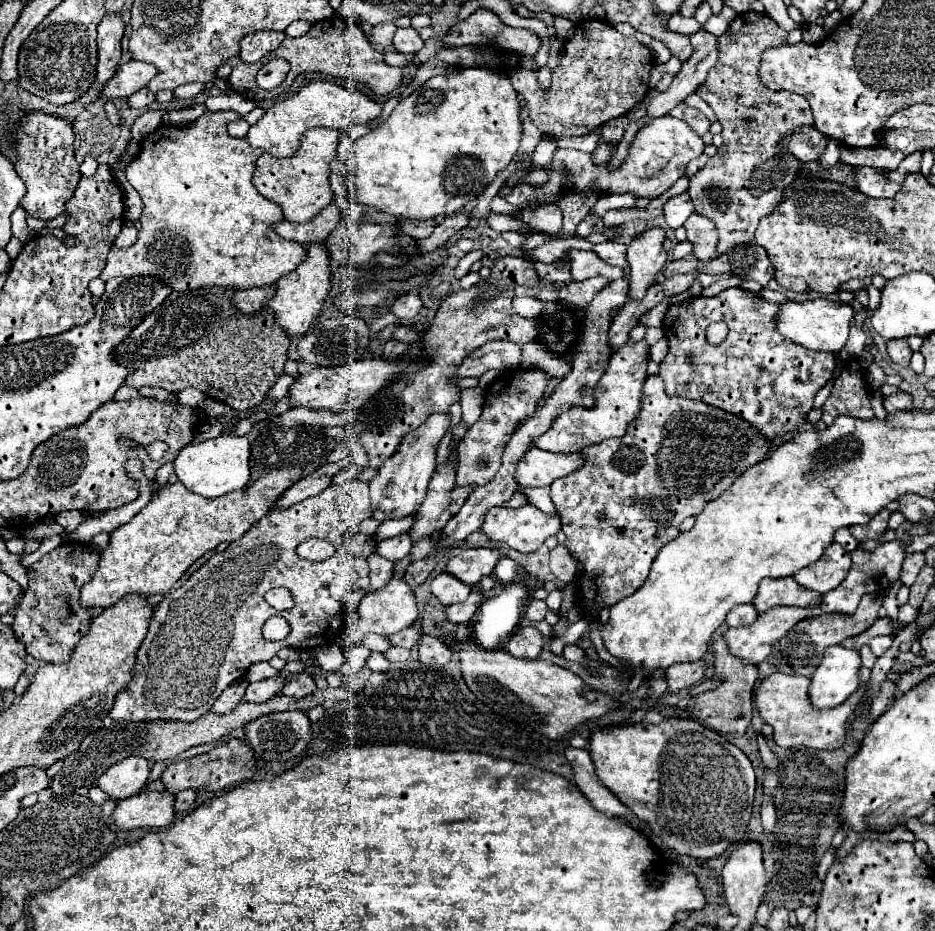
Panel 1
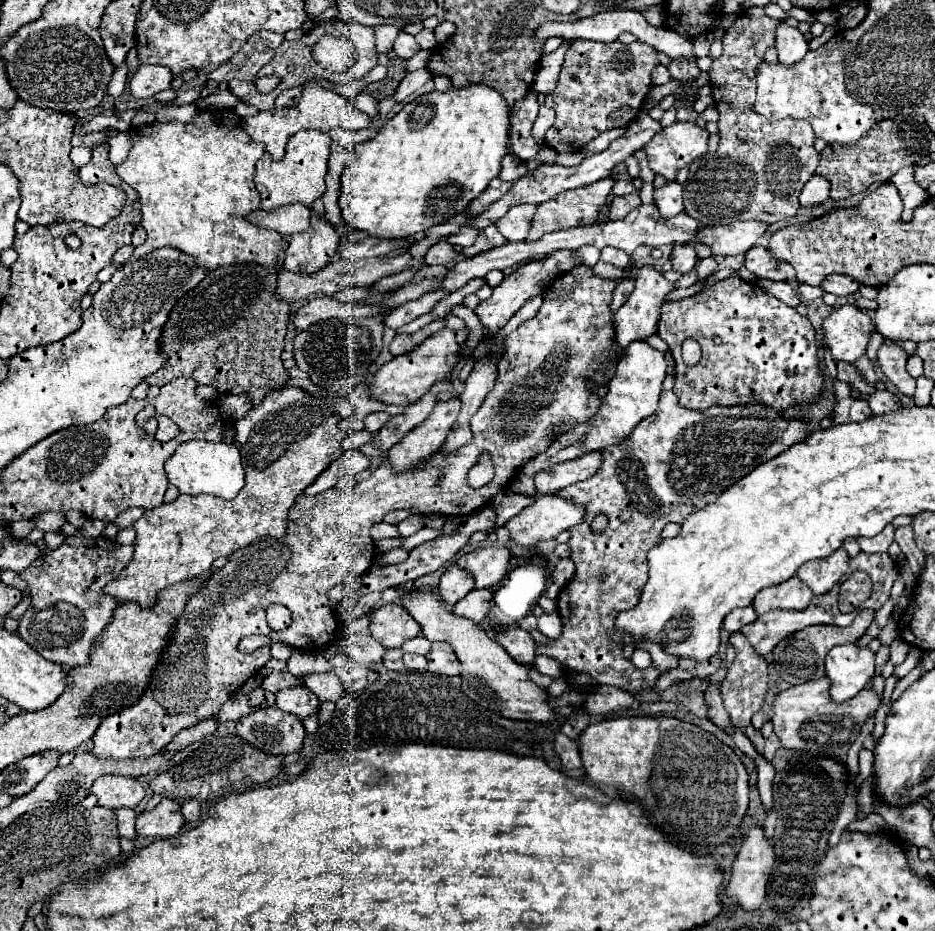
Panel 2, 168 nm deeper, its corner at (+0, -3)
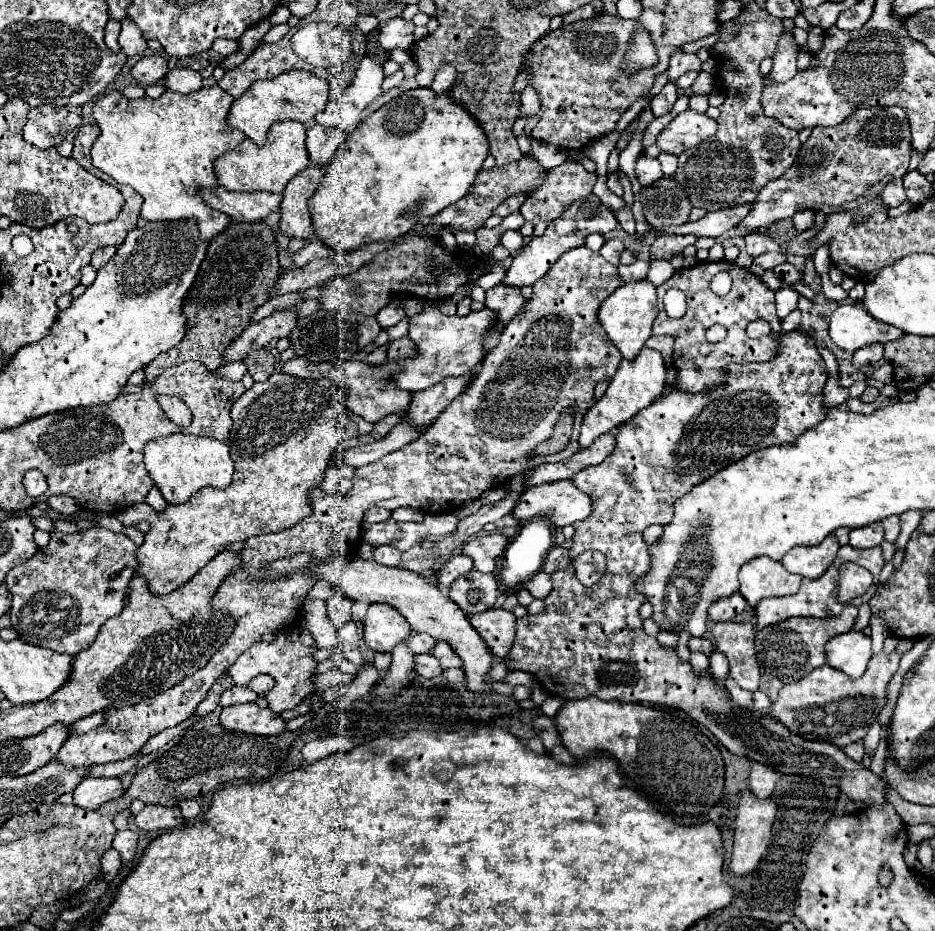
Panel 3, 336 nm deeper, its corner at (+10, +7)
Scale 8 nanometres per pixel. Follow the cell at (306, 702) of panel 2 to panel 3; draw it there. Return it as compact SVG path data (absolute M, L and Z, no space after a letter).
M300 626L292 632L278 632L276 634L276 642L268 644L268 642L256 642L252 648L248 648L244 654L238 656L238 660L228 668L228 674L232 676L236 686L248 686L248 682L258 676L258 674L272 674L276 680L276 686L266 692L266 700L268 700L268 708L276 714L284 712L284 710L294 710L304 696L312 694L312 674L314 674L314 666L316 662L312 660L312 650L316 648L312 634Z

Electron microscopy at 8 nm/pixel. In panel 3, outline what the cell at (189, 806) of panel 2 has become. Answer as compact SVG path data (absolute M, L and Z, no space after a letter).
M182 800L178 806L180 806L180 810L182 810L182 814L184 814L186 820L196 818L198 812L200 812L200 804L196 800Z

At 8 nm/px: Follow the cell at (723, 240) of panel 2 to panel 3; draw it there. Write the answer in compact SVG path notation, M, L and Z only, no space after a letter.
M898 106L860 108L838 126L814 128L810 138L800 146L796 164L778 180L768 184L752 202L752 208L740 224L734 226L738 234L756 232L774 220L788 218L800 208L820 210L822 206L842 206L866 192L868 186L880 182L884 176L904 176L912 154L912 128L906 112Z

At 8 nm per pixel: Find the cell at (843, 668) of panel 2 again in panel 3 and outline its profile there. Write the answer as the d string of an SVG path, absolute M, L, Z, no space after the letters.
M856 630L838 634L826 644L826 664L850 678L858 678L866 670L870 658L870 638Z

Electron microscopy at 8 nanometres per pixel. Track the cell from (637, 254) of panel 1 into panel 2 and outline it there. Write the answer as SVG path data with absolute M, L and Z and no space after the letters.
M644 266L638 270L634 292L628 296L626 304L622 304L620 310L614 314L614 332L616 332L616 340L618 340L620 348L626 348L630 342L636 342L636 340L648 340L652 334L656 334L658 320L660 320L660 308L666 302L666 296L674 288L676 286L672 282L668 282L652 266Z

